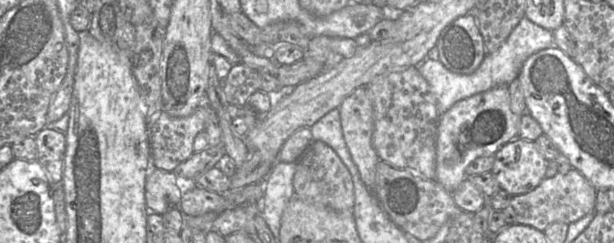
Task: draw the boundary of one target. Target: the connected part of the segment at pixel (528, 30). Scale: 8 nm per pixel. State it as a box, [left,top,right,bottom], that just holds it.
[418,16,553,115]

